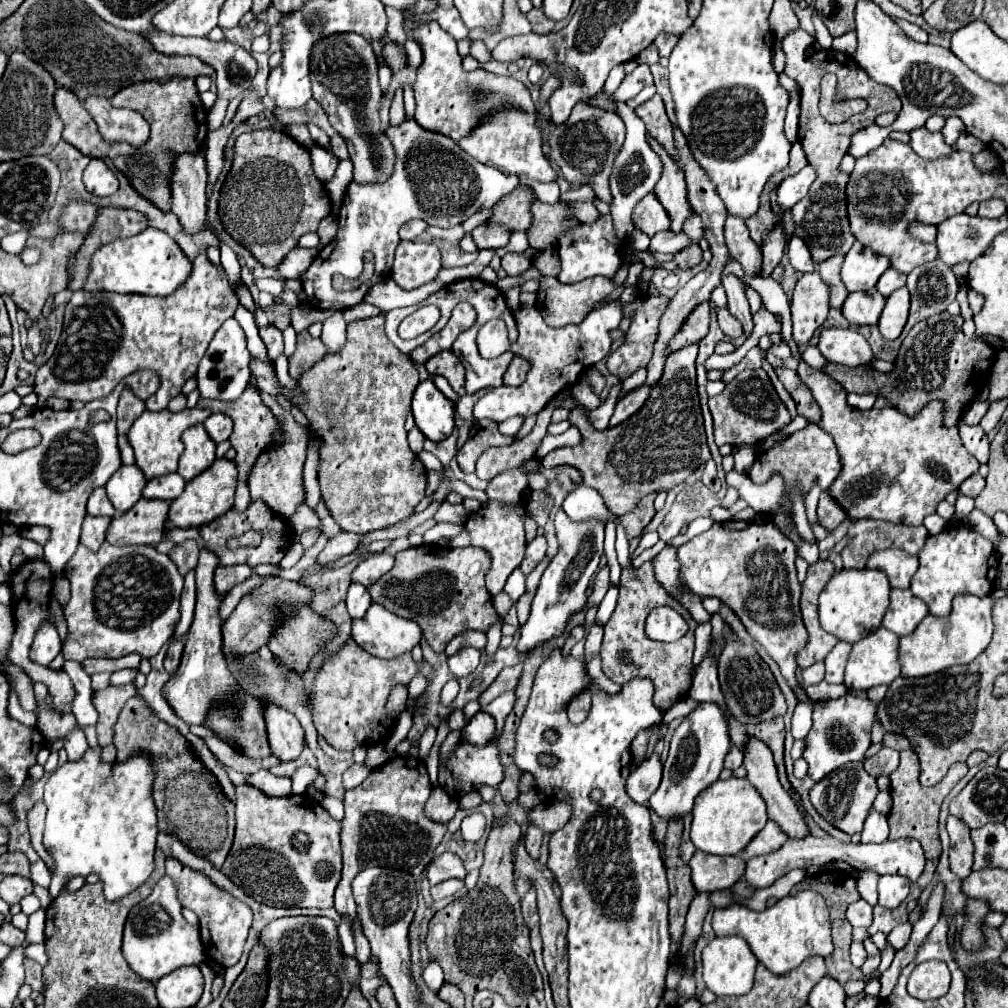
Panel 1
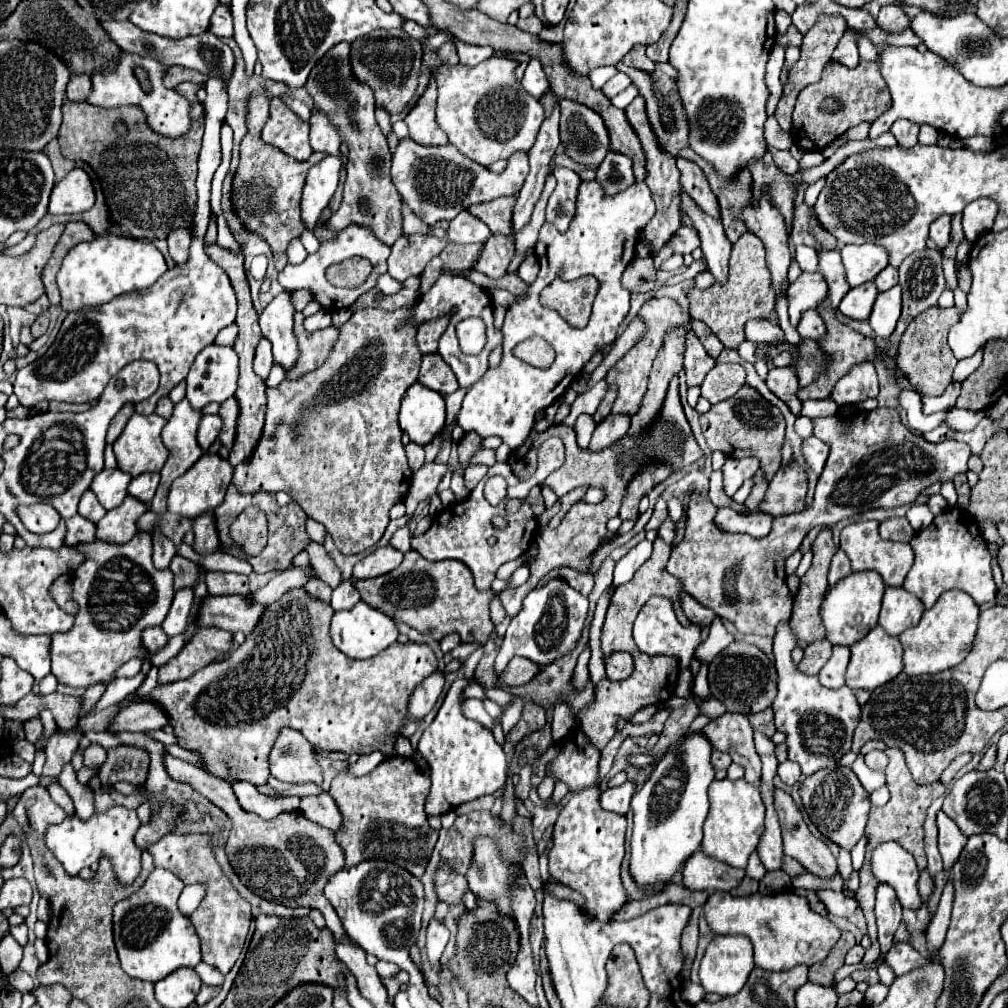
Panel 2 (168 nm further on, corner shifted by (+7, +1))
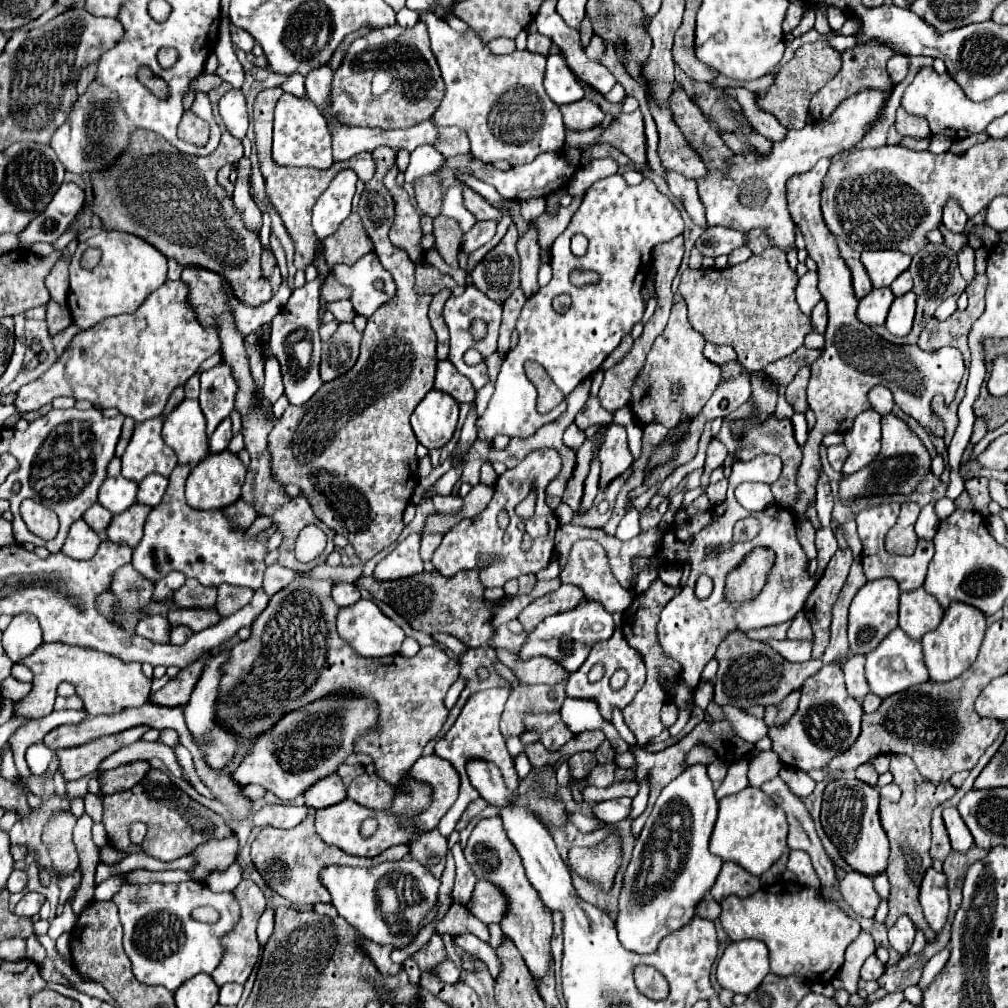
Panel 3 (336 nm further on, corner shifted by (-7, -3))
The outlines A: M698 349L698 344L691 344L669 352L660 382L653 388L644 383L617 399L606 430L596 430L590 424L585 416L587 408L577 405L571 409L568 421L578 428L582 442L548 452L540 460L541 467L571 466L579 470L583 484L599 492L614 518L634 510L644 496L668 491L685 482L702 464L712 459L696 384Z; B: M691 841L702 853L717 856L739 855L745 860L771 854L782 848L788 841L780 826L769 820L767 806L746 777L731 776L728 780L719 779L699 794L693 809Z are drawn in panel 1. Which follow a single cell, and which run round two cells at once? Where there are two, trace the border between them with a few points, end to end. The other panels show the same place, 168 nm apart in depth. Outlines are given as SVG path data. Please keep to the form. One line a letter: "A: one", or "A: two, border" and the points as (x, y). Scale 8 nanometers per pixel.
A: two, border (651, 388), (647, 399), (637, 411), (617, 425), (609, 427)
B: two, border (768, 819), (753, 837), (738, 854)

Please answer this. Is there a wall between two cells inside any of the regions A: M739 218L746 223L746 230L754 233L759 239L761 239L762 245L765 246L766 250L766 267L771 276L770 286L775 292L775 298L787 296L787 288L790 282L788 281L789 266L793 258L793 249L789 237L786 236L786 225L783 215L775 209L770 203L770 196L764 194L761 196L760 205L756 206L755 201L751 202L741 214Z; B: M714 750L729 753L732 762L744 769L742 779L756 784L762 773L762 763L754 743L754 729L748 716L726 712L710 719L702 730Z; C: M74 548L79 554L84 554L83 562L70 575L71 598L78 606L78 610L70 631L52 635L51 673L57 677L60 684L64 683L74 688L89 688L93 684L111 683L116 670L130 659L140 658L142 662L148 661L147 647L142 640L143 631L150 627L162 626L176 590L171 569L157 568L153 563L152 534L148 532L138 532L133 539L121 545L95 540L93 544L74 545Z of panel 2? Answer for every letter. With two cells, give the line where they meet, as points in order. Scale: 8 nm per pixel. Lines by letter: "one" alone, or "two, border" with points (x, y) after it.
A: one
B: one
C: one

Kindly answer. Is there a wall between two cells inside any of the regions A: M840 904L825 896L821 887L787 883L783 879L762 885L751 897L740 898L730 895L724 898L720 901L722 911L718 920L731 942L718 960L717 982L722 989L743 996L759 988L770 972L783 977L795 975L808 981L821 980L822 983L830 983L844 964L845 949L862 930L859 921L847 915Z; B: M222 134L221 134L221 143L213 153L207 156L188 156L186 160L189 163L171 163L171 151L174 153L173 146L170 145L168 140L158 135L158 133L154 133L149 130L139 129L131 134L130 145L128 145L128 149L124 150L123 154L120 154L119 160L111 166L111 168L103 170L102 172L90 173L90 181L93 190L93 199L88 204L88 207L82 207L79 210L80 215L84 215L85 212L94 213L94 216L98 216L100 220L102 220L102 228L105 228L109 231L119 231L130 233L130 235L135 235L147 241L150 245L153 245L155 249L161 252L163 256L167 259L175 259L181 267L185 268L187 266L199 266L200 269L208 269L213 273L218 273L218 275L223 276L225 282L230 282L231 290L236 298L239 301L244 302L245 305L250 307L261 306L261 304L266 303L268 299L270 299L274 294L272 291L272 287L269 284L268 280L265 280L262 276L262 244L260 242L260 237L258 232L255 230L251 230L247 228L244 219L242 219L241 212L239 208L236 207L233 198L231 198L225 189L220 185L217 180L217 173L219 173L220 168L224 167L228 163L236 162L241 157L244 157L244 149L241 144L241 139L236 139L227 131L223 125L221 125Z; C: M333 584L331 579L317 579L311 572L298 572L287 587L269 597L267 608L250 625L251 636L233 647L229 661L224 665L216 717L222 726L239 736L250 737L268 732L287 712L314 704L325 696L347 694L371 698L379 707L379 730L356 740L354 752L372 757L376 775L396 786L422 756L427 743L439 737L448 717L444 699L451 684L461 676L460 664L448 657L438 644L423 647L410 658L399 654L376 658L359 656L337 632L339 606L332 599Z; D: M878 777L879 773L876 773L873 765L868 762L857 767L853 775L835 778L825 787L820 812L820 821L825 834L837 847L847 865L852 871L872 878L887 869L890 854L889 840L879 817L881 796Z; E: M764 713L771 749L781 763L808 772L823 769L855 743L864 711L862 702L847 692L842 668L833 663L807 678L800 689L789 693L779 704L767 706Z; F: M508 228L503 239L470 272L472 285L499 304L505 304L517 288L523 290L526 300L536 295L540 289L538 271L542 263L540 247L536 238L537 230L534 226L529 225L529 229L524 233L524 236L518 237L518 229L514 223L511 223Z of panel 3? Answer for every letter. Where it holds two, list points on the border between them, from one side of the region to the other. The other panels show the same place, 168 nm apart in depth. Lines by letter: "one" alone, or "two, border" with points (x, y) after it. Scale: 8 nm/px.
A: two, border (731, 941), (738, 941), (743, 937), (759, 939), (767, 948), (770, 971)
B: one
C: one
D: two, border (853, 775), (872, 786), (877, 786)
E: two, border (800, 689), (799, 700), (790, 719), (778, 725), (768, 727)
F: two, border (519, 237), (515, 248), (519, 257), (520, 287)

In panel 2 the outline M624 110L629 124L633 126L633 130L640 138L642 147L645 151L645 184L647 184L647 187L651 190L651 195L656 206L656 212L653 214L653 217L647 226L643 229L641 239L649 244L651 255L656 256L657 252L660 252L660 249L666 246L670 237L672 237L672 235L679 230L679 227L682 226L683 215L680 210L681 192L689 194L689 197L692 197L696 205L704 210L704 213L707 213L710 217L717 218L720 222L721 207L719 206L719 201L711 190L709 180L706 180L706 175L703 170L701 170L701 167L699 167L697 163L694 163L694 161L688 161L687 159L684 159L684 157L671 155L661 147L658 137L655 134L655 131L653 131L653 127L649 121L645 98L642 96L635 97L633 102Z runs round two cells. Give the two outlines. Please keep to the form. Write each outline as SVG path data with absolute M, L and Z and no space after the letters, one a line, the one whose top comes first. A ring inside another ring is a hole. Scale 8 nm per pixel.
M642 96L635 97L633 102L625 109L627 120L633 126L633 130L640 138L642 147L645 151L646 158L646 179L645 184L651 190L653 201L655 202L656 212L643 229L641 239L649 244L650 253L656 256L662 247L666 246L667 241L674 235L679 227L682 226L682 213L680 195L683 192L681 185L681 172L678 172L676 156L667 153L659 144L658 137L653 131L646 110L645 98Z
M676 156L676 164L678 172L681 172L680 181L683 192L689 194L689 197L692 197L696 205L704 210L704 213L721 222L719 201L711 190L709 180L706 180L706 175L701 167L694 161L688 161L680 156Z

